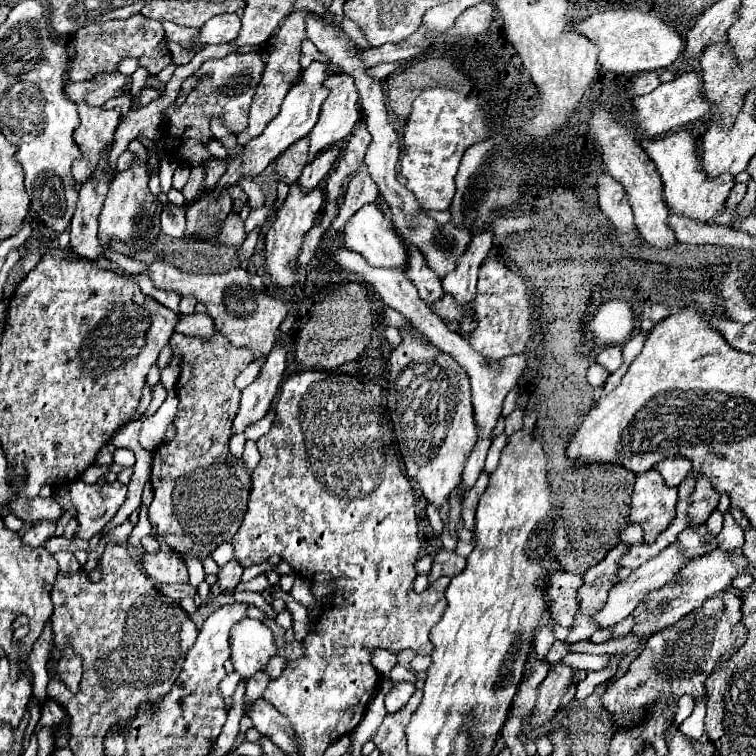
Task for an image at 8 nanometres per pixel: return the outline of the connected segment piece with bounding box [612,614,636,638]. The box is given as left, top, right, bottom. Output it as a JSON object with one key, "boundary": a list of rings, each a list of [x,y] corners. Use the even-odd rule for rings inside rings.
{"boundary":[[[634,614],[632,616],[628,616],[626,620],[622,620],[620,624],[616,624],[612,630],[614,630],[614,638],[622,638],[622,636],[626,636],[632,628],[634,628],[634,624],[636,624],[636,620],[634,620]]]}

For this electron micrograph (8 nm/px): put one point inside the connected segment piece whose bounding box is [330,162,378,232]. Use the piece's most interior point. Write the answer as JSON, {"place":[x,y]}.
{"place":[362,189]}

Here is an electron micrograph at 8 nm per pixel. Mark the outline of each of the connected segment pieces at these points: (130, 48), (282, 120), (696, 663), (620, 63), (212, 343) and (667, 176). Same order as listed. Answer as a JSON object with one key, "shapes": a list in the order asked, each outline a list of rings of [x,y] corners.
{"shapes":[[[[136,14],[128,20],[84,26],[74,34],[72,62],[70,62],[68,78],[72,82],[80,82],[80,80],[92,78],[92,74],[102,74],[108,70],[114,72],[116,64],[124,58],[138,58],[140,66],[144,66],[150,74],[158,74],[170,62],[168,52],[160,46],[162,38],[164,38],[162,24],[158,20],[148,20],[142,14]]],[[[312,62],[308,70],[302,72],[302,78],[300,82],[296,82],[282,106],[280,106],[280,112],[278,116],[264,128],[264,132],[258,136],[258,138],[252,138],[246,146],[248,150],[244,150],[244,158],[240,158],[240,162],[228,162],[228,170],[224,172],[224,176],[220,178],[220,186],[228,188],[230,184],[238,184],[236,178],[240,178],[240,174],[248,174],[248,176],[258,176],[258,172],[262,172],[274,158],[280,156],[280,152],[284,152],[290,144],[294,144],[298,138],[304,138],[316,124],[318,120],[318,112],[320,112],[320,106],[324,102],[324,98],[328,98],[328,88],[324,86],[324,80],[328,76],[328,64],[324,62]]],[[[720,592],[720,594],[714,594],[712,598],[708,598],[698,610],[694,610],[692,614],[686,614],[684,618],[680,618],[676,624],[660,630],[658,634],[652,634],[640,656],[630,664],[628,672],[620,678],[616,678],[604,692],[604,706],[608,712],[614,714],[614,722],[616,726],[636,726],[636,722],[640,722],[640,718],[644,716],[644,706],[650,706],[652,702],[664,698],[664,696],[682,696],[682,694],[690,694],[692,698],[698,698],[698,696],[704,696],[706,690],[704,690],[704,680],[710,676],[710,672],[714,670],[716,662],[720,658],[728,658],[738,646],[742,646],[744,642],[744,636],[746,636],[746,630],[740,622],[742,618],[742,598],[734,596],[732,592]]],[[[640,10],[600,12],[580,22],[576,30],[598,46],[598,64],[604,70],[616,74],[636,74],[668,68],[686,50],[686,40],[674,26],[654,14]]],[[[174,334],[170,338],[170,348],[174,358],[182,362],[182,374],[176,386],[178,394],[178,412],[174,418],[176,436],[168,442],[162,442],[152,452],[152,504],[148,508],[148,518],[152,526],[158,530],[158,536],[168,542],[174,550],[194,558],[210,556],[222,542],[230,542],[234,532],[240,528],[242,518],[248,510],[248,498],[252,480],[246,470],[242,458],[230,454],[230,436],[232,436],[232,420],[236,418],[236,410],[240,406],[240,390],[236,390],[234,380],[236,376],[254,362],[254,352],[250,348],[236,348],[224,338],[222,334],[214,336],[212,340],[190,338],[184,334]]],[[[688,130],[680,132],[670,132],[668,136],[662,138],[646,138],[640,134],[640,144],[656,164],[662,182],[664,182],[664,200],[672,208],[674,214],[686,216],[698,222],[708,222],[716,210],[726,202],[730,188],[734,186],[734,178],[730,174],[720,174],[718,178],[708,178],[704,170],[700,170],[702,160],[698,156],[696,148],[696,138]]]]}

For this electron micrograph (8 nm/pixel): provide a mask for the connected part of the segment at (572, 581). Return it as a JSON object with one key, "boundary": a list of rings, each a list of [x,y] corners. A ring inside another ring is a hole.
{"boundary":[[[554,572],[548,584],[548,596],[552,596],[552,618],[556,624],[570,628],[576,620],[578,604],[578,588],[584,584],[582,576],[570,572]]]}

